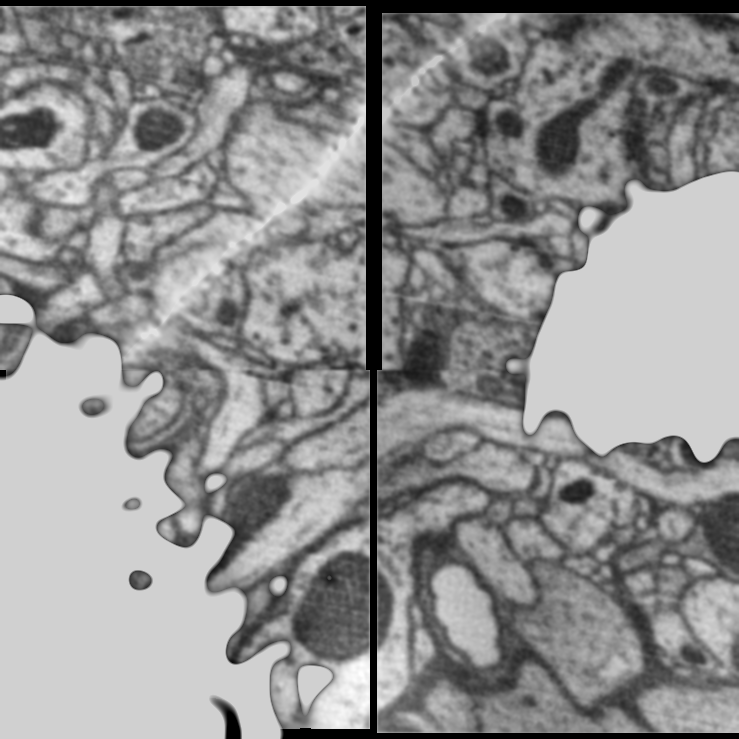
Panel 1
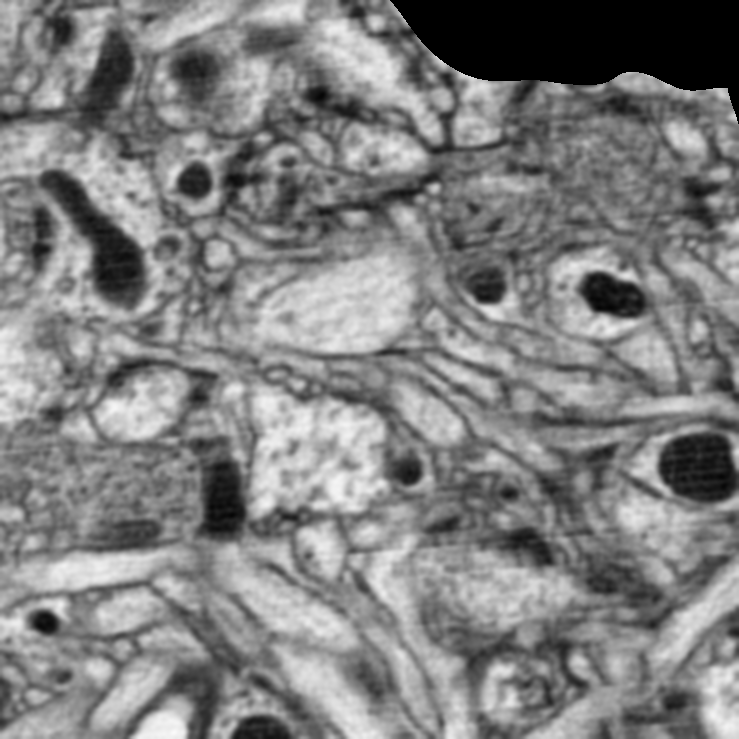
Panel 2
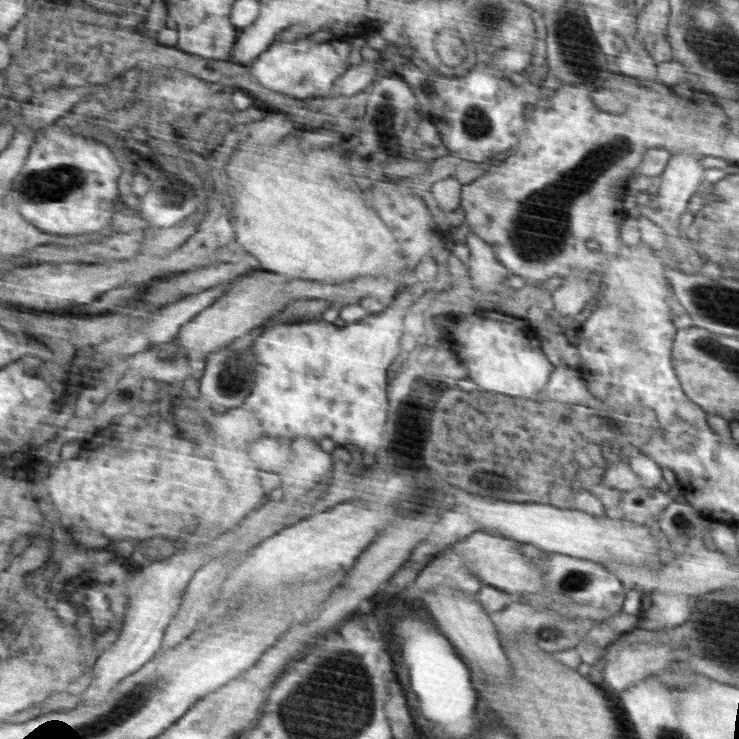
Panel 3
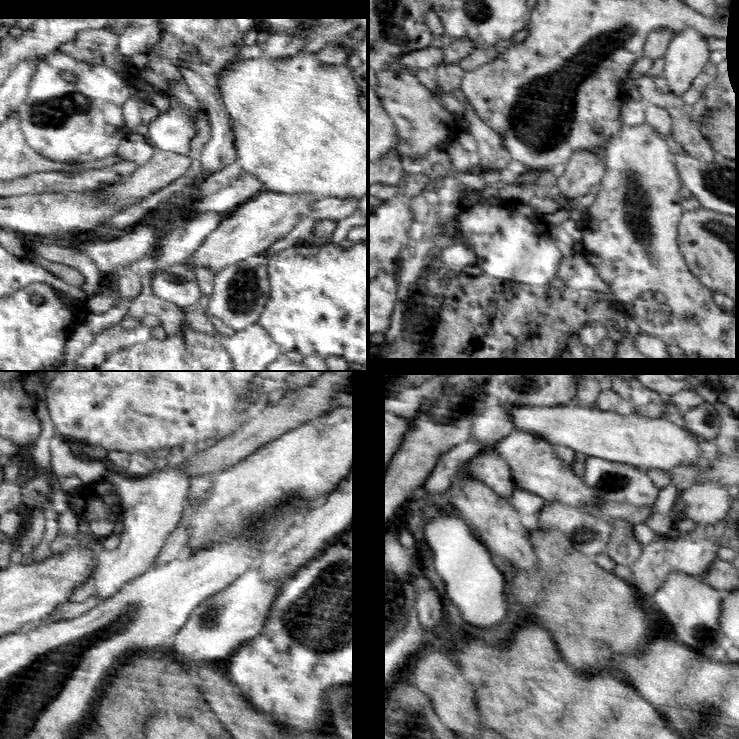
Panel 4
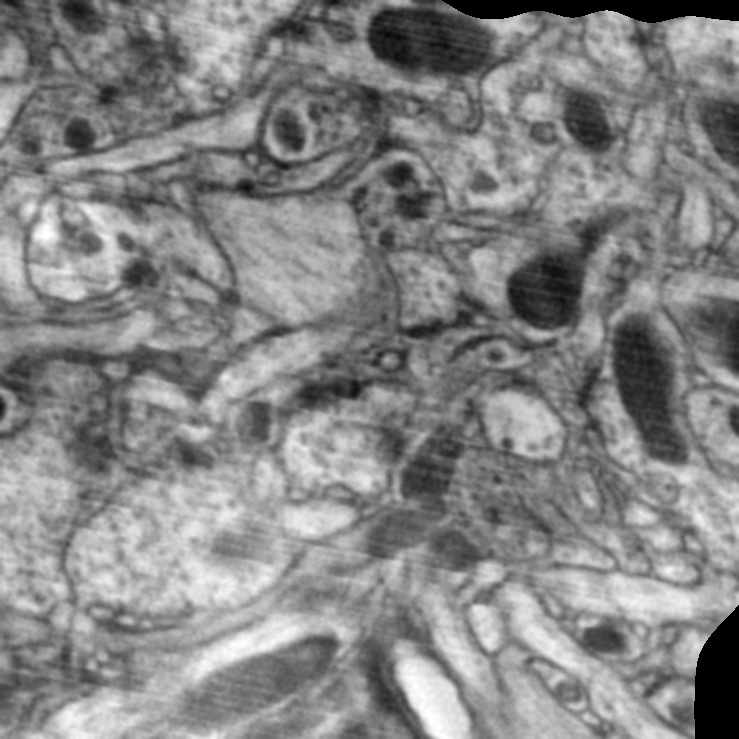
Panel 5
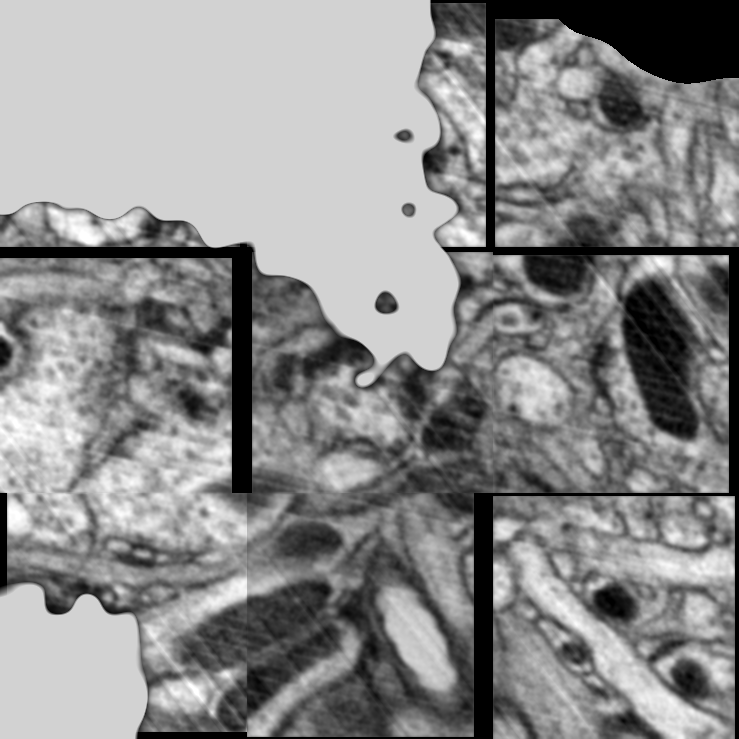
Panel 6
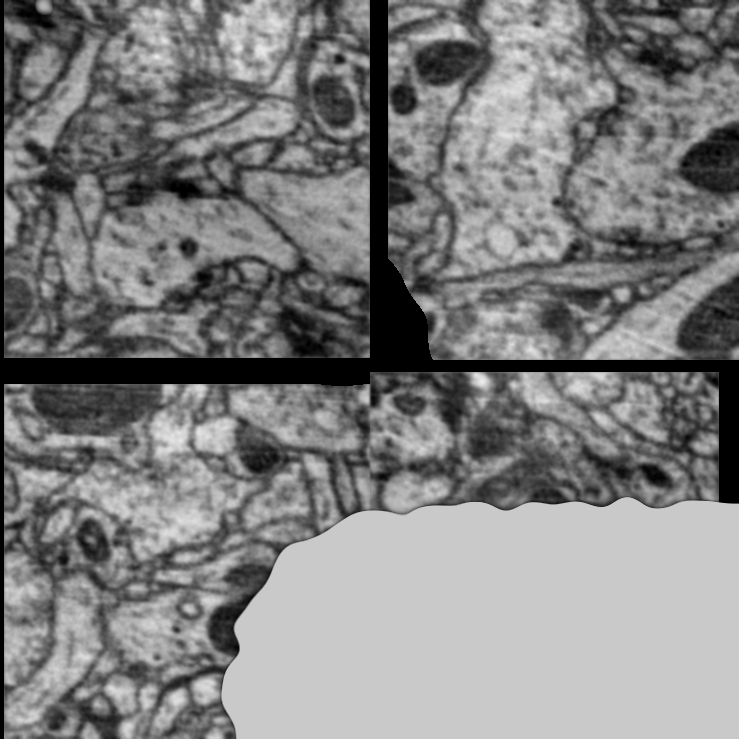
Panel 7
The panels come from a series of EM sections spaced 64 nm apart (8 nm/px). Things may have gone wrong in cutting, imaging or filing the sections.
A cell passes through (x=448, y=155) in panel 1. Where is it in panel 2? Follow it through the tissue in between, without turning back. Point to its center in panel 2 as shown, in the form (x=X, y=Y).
(x=216, y=255)

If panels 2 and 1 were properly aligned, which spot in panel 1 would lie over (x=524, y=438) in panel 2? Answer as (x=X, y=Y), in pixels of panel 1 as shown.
(x=99, y=280)

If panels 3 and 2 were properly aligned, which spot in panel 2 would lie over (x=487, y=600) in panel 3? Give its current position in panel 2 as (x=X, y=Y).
(x=124, y=650)

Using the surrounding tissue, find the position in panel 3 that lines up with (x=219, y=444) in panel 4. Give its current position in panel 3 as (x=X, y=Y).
(x=221, y=537)

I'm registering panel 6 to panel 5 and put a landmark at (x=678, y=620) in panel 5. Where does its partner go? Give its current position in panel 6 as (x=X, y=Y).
(x=685, y=586)

